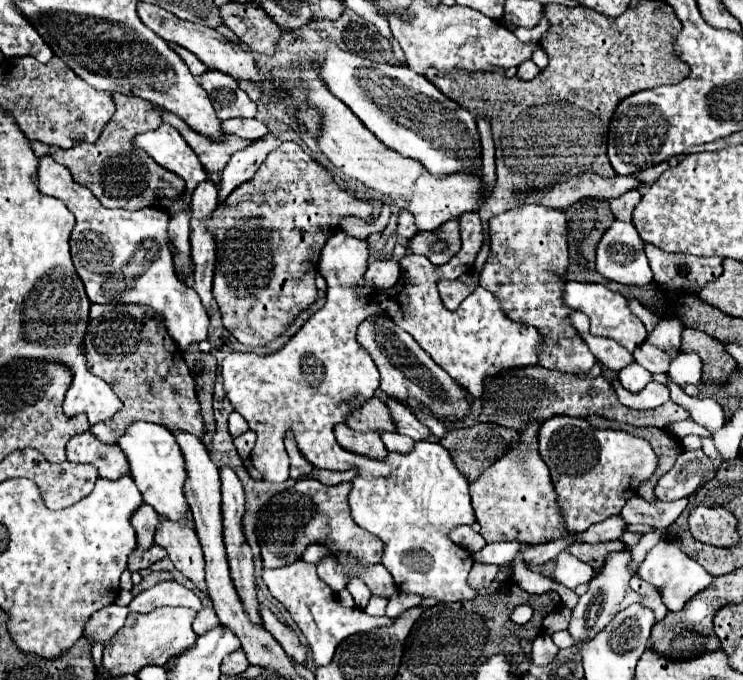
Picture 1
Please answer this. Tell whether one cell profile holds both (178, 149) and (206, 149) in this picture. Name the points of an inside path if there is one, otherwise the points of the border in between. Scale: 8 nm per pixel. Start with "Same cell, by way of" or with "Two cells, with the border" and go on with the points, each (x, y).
Two cells, with the border (164, 123), (173, 126), (180, 132), (188, 146), (198, 155), (204, 170), (209, 175)

